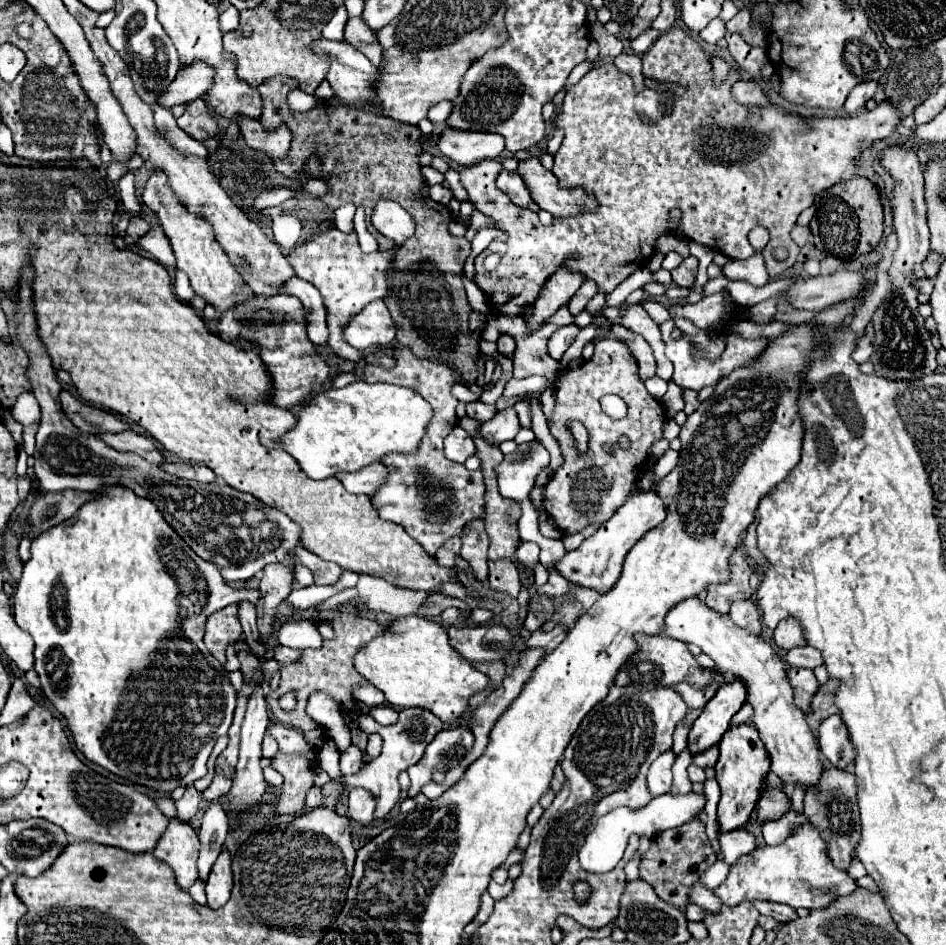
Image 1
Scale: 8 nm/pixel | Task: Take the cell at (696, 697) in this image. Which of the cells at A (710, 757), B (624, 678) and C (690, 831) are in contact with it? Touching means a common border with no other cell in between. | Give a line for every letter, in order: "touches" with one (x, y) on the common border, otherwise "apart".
A: apart
B: touches (697, 688)
C: apart

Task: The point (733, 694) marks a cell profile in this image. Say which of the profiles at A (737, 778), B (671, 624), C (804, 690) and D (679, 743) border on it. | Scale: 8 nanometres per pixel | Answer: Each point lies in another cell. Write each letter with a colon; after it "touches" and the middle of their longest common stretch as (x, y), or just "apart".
A: touches (723, 735)
B: touches (744, 687)
C: apart
D: touches (687, 737)

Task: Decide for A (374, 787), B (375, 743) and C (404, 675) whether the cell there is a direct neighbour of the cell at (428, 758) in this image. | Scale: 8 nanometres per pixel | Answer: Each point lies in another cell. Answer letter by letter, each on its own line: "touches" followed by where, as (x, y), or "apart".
A: touches (426, 747)
B: apart
C: touches (456, 725)

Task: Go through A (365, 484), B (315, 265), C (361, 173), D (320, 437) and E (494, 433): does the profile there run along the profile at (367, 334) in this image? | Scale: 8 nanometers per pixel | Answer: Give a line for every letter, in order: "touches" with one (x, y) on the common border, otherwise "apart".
A: apart
B: touches (351, 319)
C: touches (391, 318)
D: apart
E: apart

